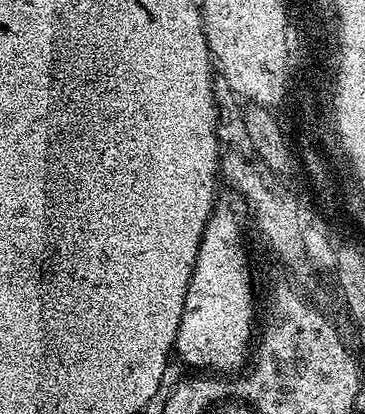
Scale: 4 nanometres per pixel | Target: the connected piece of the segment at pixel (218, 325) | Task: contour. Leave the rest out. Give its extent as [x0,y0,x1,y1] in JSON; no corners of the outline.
[174,198,257,374]

